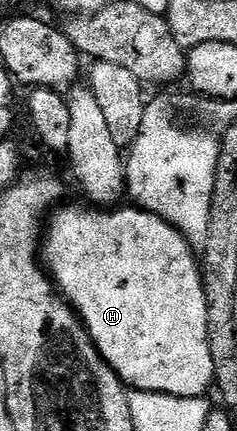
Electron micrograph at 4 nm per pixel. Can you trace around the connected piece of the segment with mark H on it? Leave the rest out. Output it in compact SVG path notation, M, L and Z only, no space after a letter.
M68 204L59 207L49 217L44 228L44 239L40 244L40 256L44 261L44 267L50 279L54 281L66 303L78 313L78 317L86 325L86 332L94 339L94 345L105 358L110 369L121 378L123 384L131 389L154 391L182 398L205 397L209 393L209 388L212 388L214 384L214 363L212 362L212 350L208 342L208 302L202 285L203 269L200 267L199 257L198 260L194 257L197 256L195 249L190 247L189 242L184 238L184 234L180 234L180 230L176 230L171 224L164 222L164 218L146 212L143 208L114 206L107 210L102 206L81 208L78 204Z

